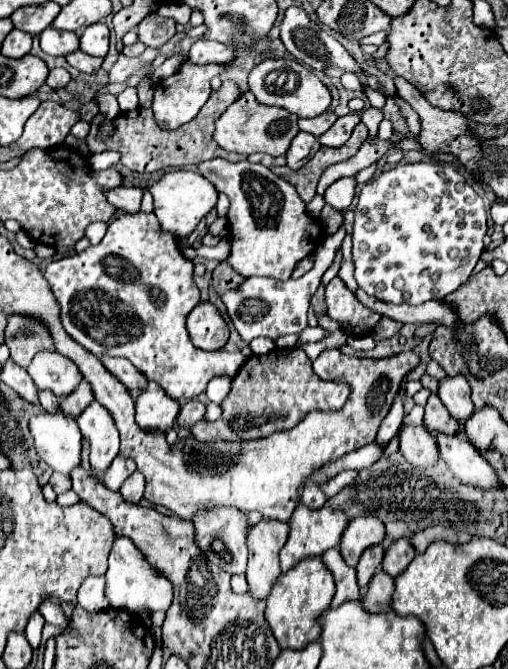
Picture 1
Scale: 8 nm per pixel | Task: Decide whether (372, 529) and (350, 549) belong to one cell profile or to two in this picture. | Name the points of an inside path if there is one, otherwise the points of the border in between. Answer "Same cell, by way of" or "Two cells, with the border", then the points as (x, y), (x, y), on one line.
Same cell, by way of (361, 540)

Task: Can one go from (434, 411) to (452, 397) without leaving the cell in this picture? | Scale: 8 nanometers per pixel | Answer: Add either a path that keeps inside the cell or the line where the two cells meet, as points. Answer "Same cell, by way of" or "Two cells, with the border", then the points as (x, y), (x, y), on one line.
Two cells, with the border (437, 395), (447, 408), (449, 415), (457, 421), (457, 434)

